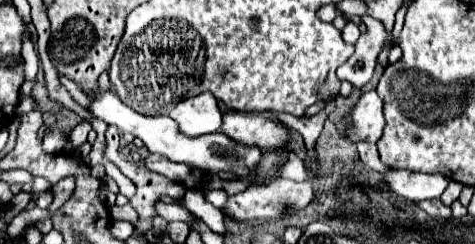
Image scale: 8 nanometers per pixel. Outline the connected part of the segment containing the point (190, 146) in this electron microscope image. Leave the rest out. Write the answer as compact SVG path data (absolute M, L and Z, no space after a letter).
M96 91L90 97L88 111L96 119L106 121L108 125L116 125L120 133L132 133L132 135L140 137L150 153L160 153L160 155L170 157L172 161L200 167L204 171L210 171L212 175L218 171L234 171L238 175L246 175L246 171L256 169L256 165L260 163L260 157L262 157L262 153L258 153L258 149L242 149L242 145L234 145L234 141L230 141L222 133L212 133L212 135L202 135L202 137L186 137L184 133L178 131L178 123L172 117L168 117L168 115L158 115L158 117L140 115L134 109L130 109L128 105L124 105L114 91L104 91L104 93Z

